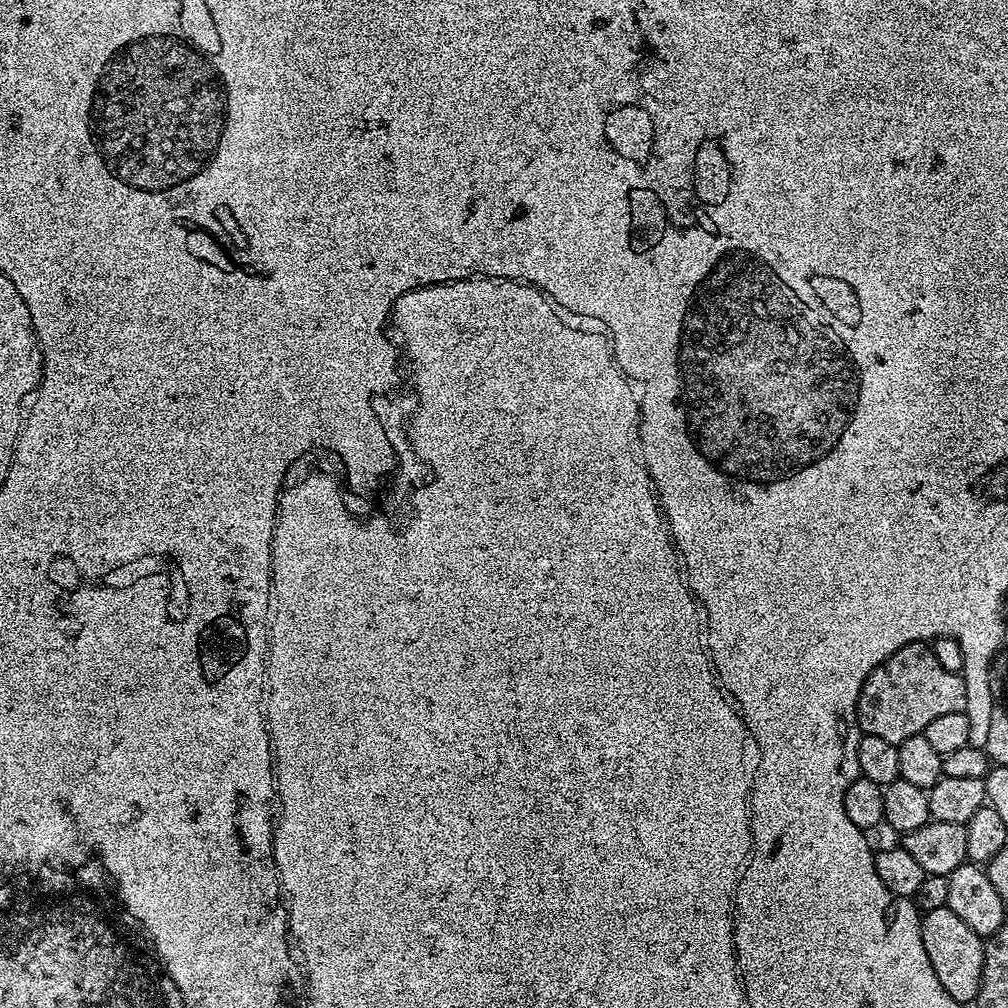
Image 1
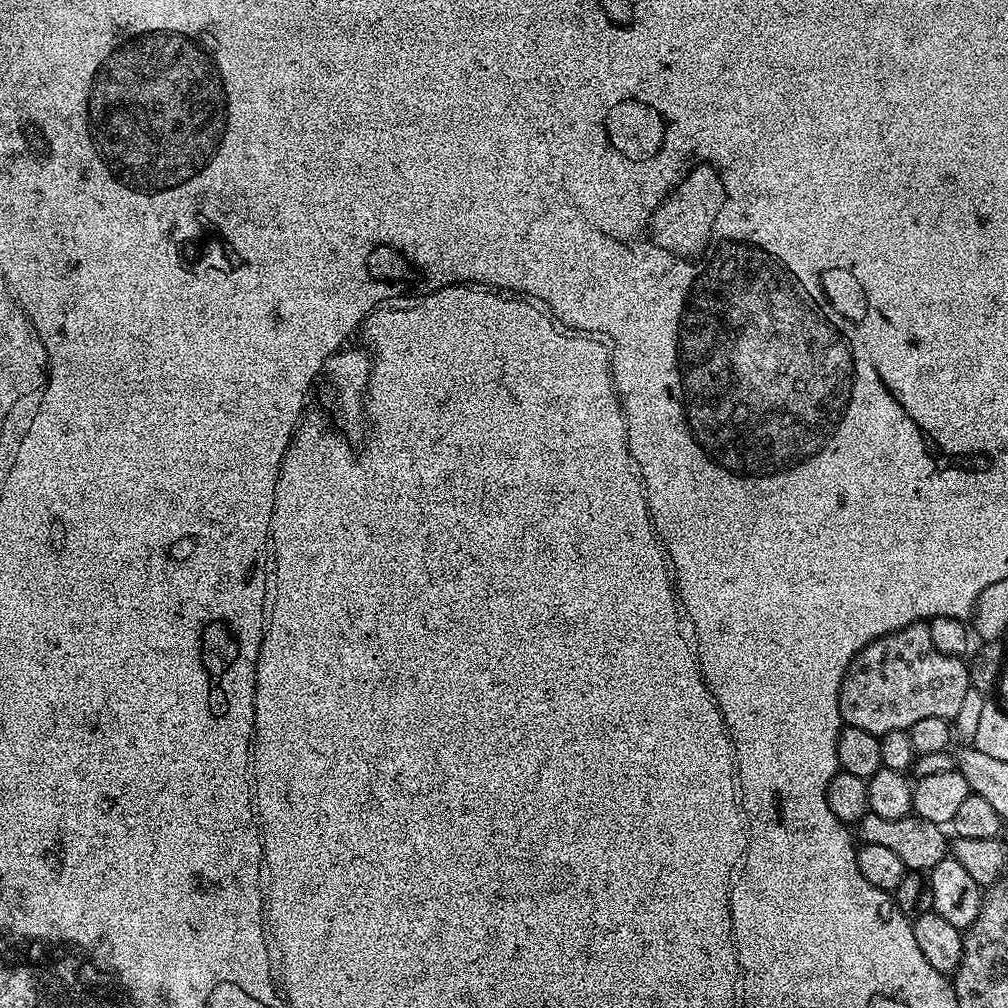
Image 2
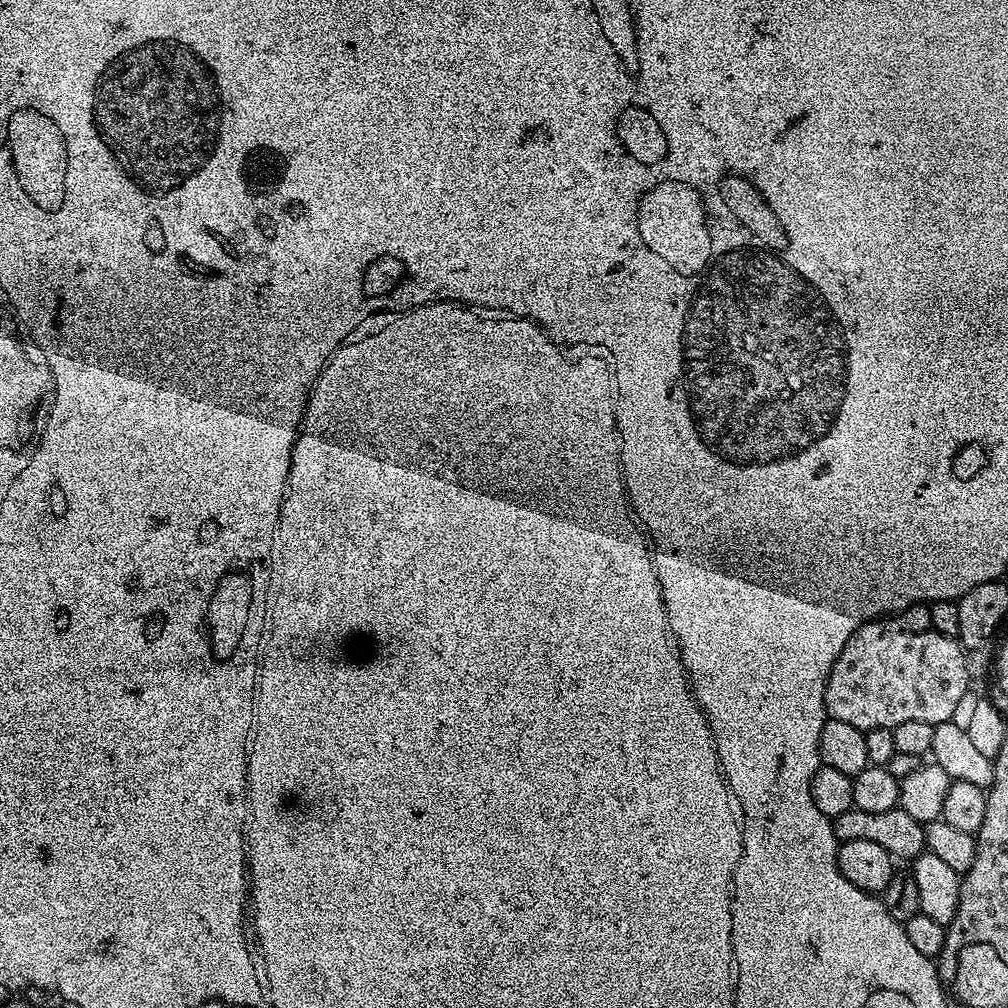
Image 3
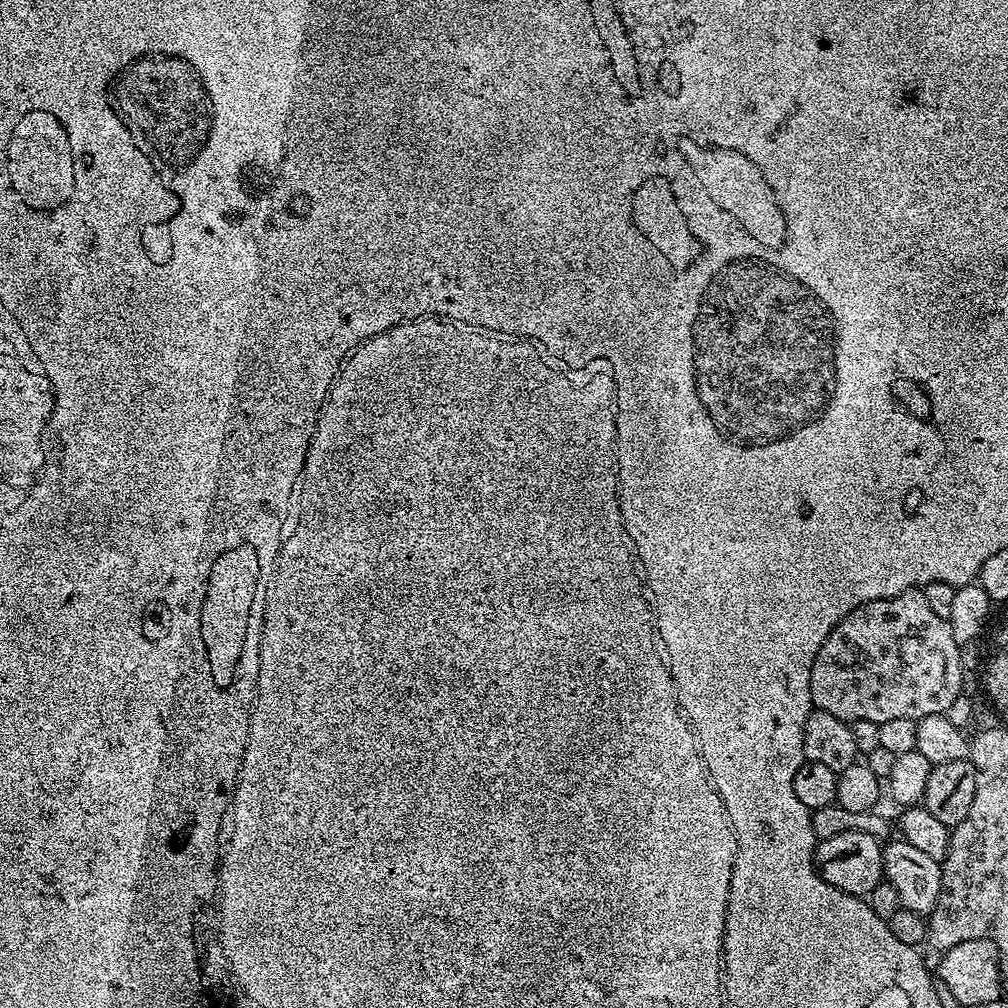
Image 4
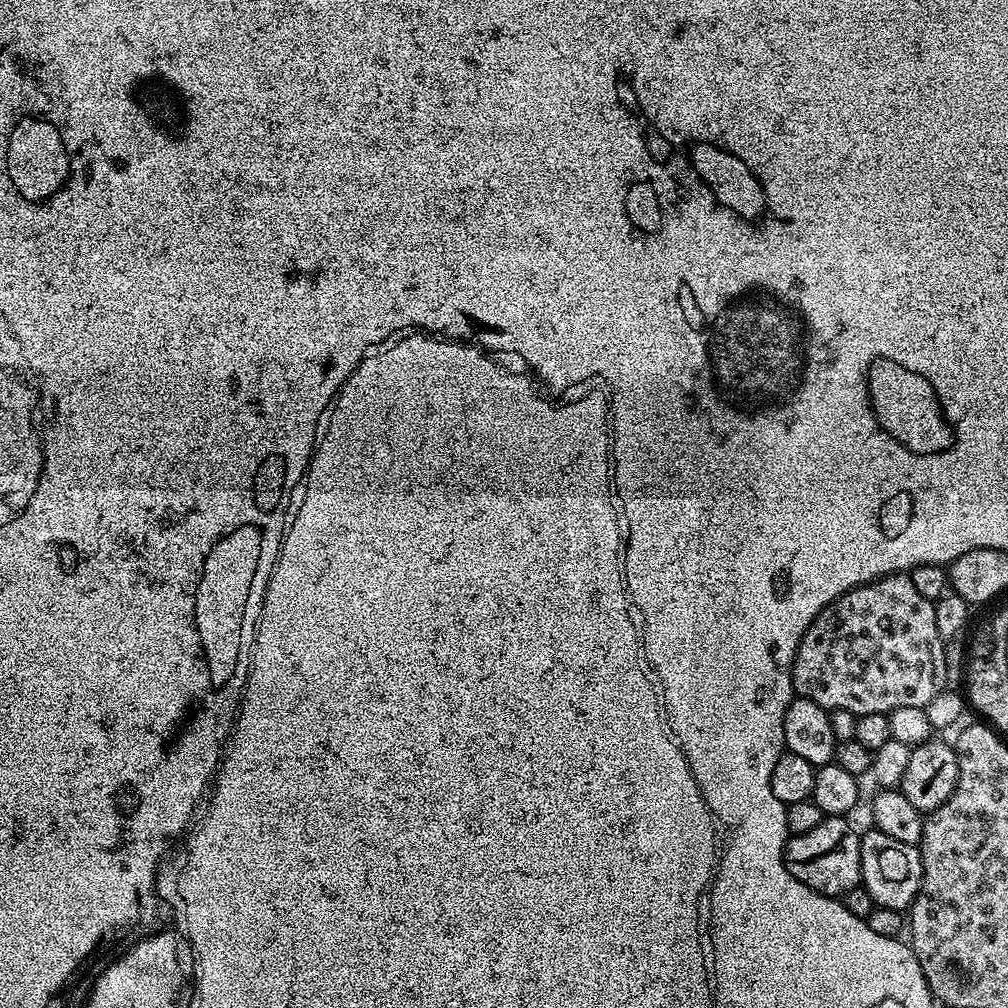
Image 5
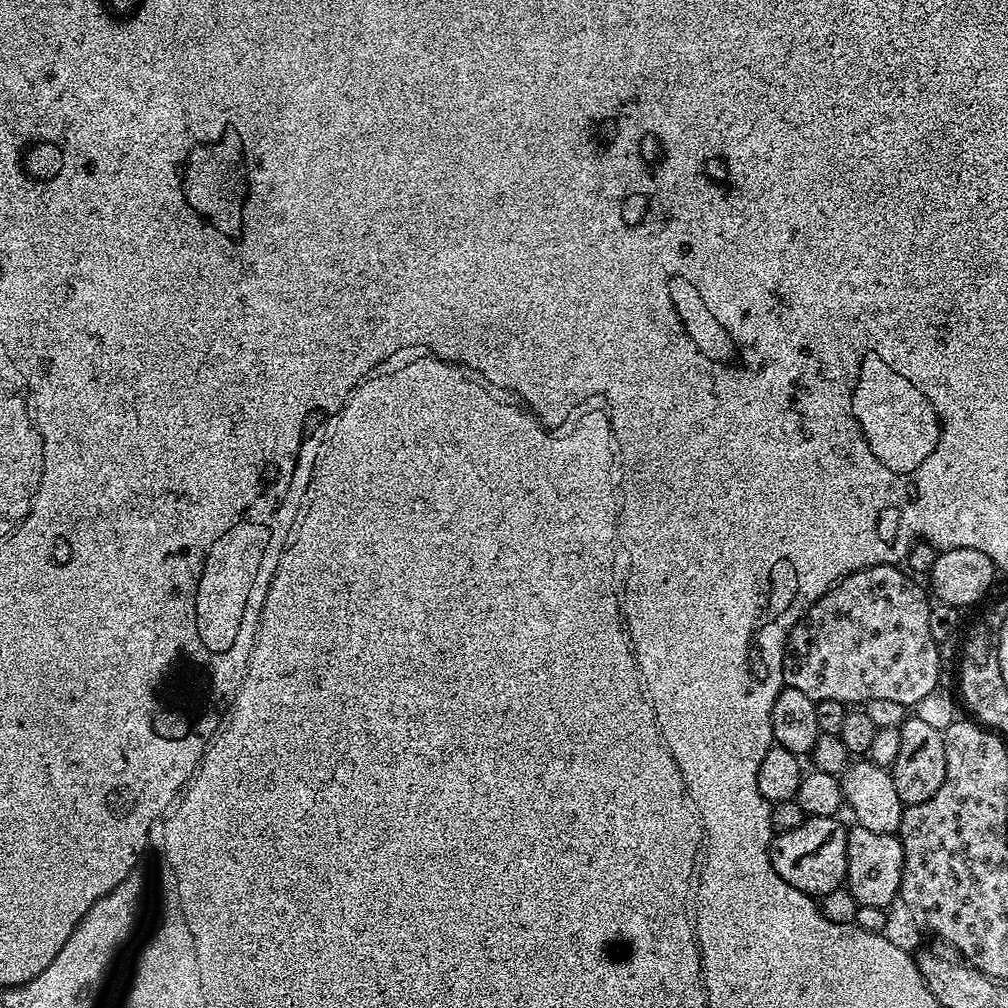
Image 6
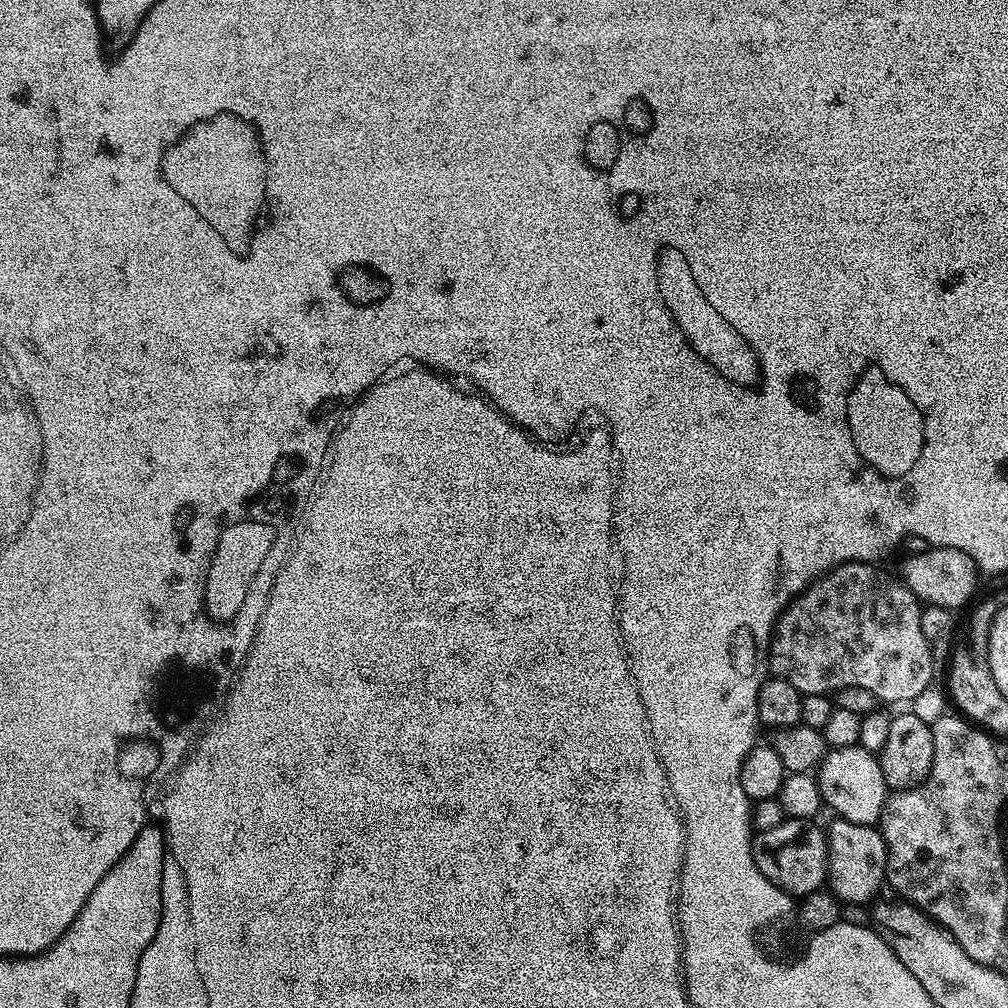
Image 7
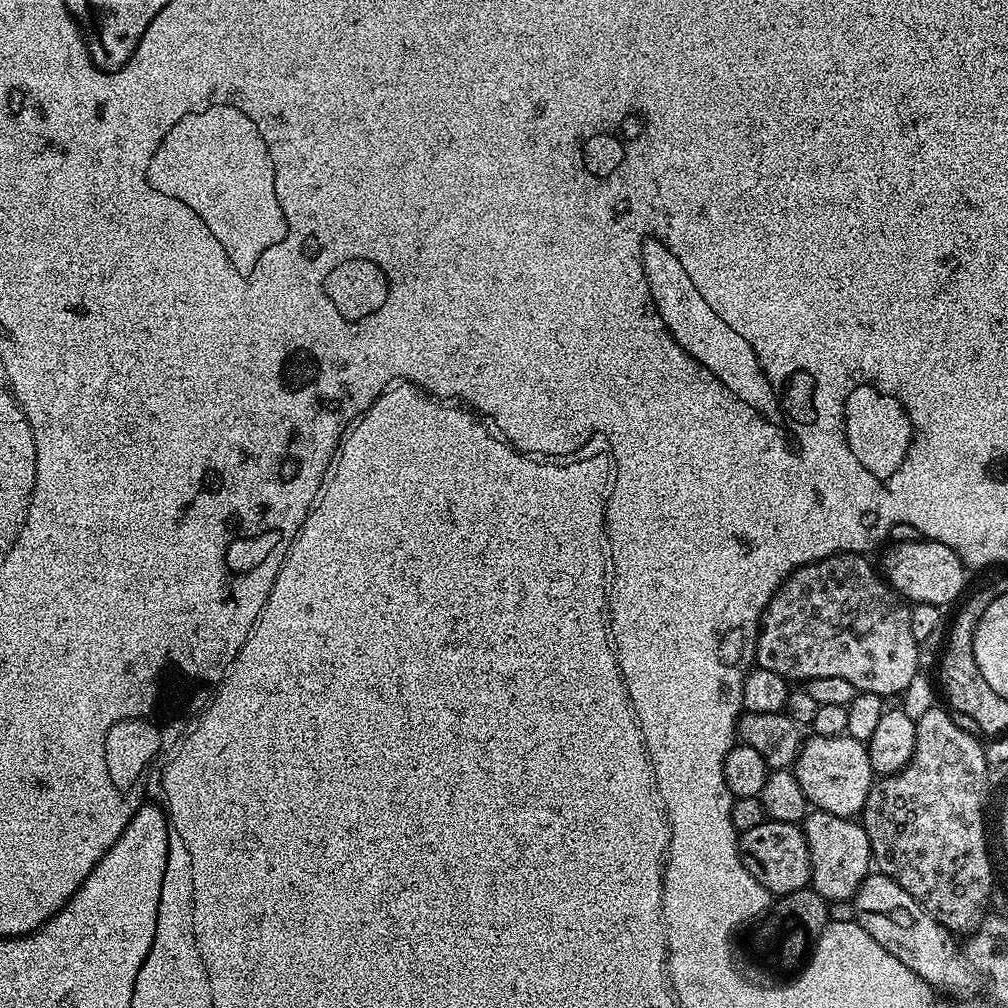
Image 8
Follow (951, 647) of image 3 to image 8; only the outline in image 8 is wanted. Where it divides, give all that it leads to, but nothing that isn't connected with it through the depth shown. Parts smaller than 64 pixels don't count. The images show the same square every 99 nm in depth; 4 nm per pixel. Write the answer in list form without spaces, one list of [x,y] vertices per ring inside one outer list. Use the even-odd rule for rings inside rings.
[[[835,552],[832,556],[815,560],[813,564],[802,566],[798,571],[791,573],[764,608],[764,618],[760,621],[760,637],[756,643],[755,663],[766,670],[774,670],[774,674],[784,677],[789,682],[807,682],[814,678],[846,678],[846,682],[850,682],[861,692],[878,694],[885,698],[891,698],[891,696],[895,696],[896,698],[903,694],[922,668],[920,666],[920,650],[922,648],[916,642],[911,629],[912,608],[905,603],[900,593],[895,592],[888,585],[887,580],[884,579],[883,575],[877,569],[875,572],[868,565],[868,559],[869,557],[864,554]]]

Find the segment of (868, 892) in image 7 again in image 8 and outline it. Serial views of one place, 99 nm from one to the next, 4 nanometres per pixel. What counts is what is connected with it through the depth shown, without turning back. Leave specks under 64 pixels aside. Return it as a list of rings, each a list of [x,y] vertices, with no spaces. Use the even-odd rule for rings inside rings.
[[[812,810],[804,817],[802,827],[810,850],[812,867],[810,887],[818,894],[822,894],[822,898],[829,902],[852,900],[858,886],[862,886],[874,864],[870,838],[866,834],[863,823],[846,816]]]

